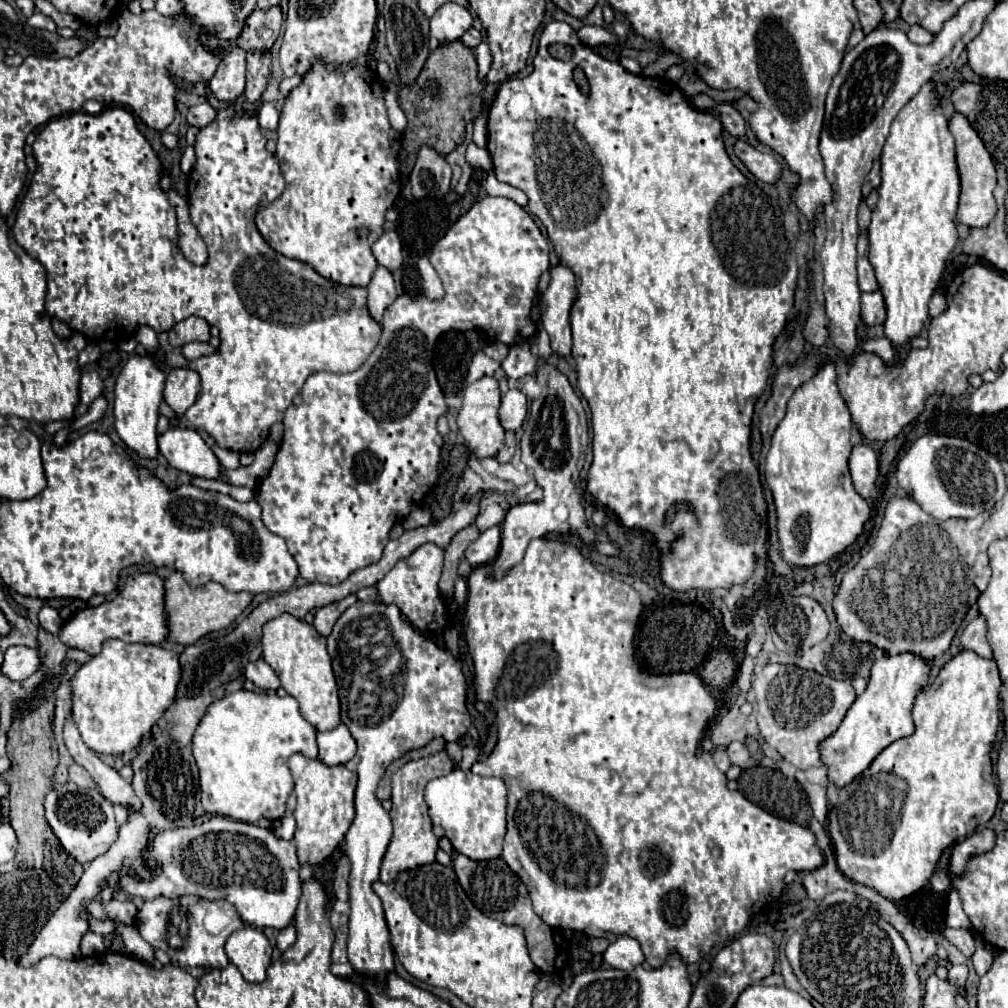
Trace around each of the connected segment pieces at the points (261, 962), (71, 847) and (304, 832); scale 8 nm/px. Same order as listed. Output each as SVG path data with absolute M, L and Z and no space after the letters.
M245 926L243 930L233 932L225 944L225 952L229 956L229 962L239 968L247 982L265 980L273 948L263 930Z
M67 782L59 788L53 788L49 796L45 798L45 816L53 830L53 834L59 838L61 846L81 864L89 864L93 858L105 854L109 846L117 840L117 822L113 816L113 804L103 798L97 790L81 792L77 784Z
M293 754L289 760L289 768L295 780L295 846L297 846L297 858L299 864L317 866L327 856L331 856L337 846L343 842L349 826L355 818L353 808L353 792L357 786L357 774L347 770L343 764L339 766L325 766L321 760L309 760L301 754Z

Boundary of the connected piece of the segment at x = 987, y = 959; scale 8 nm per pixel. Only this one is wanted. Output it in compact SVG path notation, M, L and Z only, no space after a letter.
M977 938L977 950L971 960L973 960L973 968L975 968L977 976L983 976L993 964L993 954L991 954L991 950L987 950L987 946L981 938Z

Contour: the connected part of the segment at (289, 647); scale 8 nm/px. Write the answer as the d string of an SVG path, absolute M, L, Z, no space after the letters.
M281 614L269 620L269 624L265 624L261 644L263 644L263 660L277 672L281 686L287 690L287 694L299 702L301 714L319 732L337 728L341 724L339 692L331 670L331 658L327 654L325 638L311 624L291 614Z

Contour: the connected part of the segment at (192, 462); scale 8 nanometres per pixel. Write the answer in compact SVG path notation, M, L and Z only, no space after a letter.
M167 430L159 436L159 452L173 468L191 476L217 480L221 474L221 462L195 430Z

